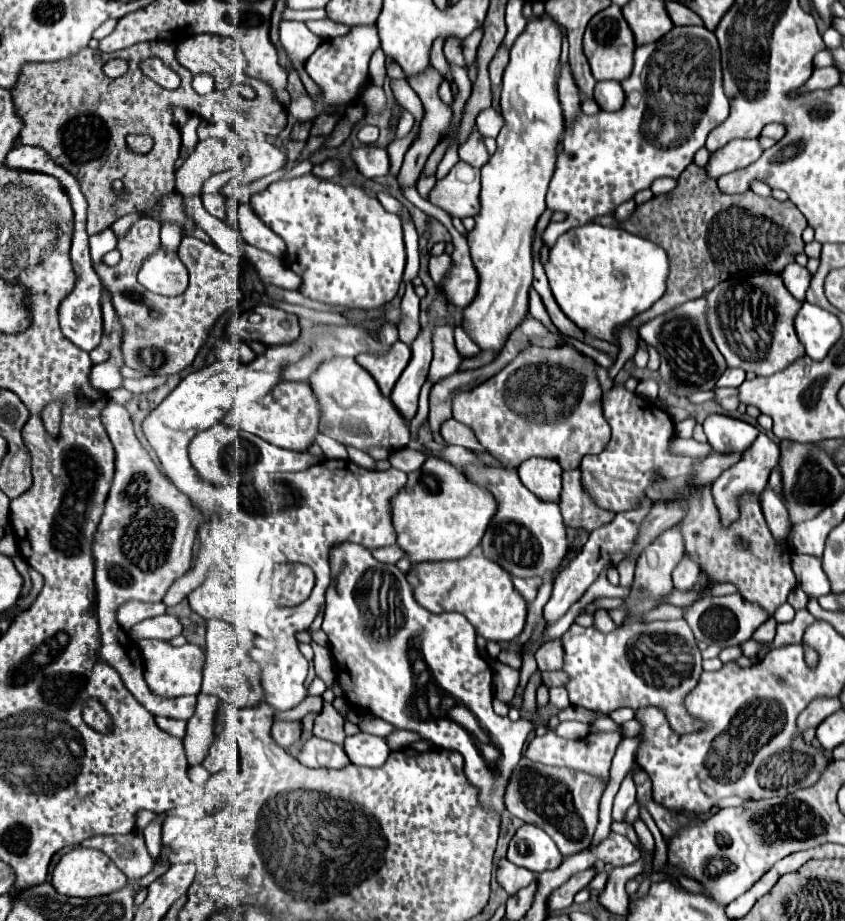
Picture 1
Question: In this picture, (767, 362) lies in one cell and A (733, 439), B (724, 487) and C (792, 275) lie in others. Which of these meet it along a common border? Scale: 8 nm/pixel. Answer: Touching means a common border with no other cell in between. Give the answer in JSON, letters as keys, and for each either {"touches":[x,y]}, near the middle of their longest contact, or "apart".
{"A":"apart","B":"apart","C":{"touches":[788,290]}}

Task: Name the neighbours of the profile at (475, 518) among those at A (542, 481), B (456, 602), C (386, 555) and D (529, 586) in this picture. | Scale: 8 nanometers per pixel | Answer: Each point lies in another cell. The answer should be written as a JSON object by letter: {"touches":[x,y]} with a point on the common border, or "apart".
{"A":"apart","B":{"touches":[446,560]},"C":{"touches":[402,549]},"D":"apart"}

